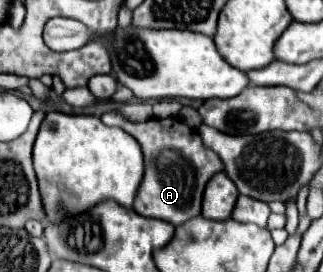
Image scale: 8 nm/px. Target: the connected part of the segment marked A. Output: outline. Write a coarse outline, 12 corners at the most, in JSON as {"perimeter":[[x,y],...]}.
{"perimeter":[[101,116],[143,148],[133,210],[179,226],[223,162],[179,118]]}

